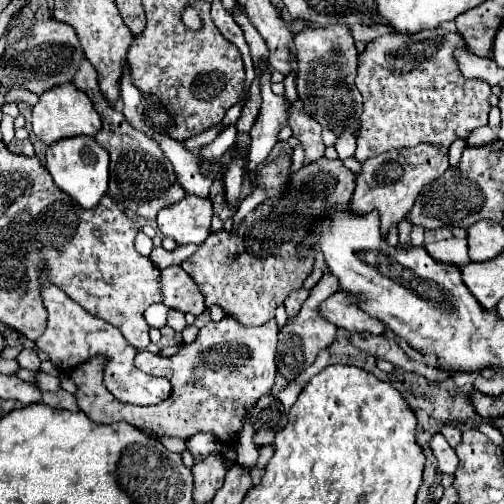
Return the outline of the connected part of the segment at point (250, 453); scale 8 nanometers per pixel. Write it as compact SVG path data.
M250 422L244 424L244 430L236 442L236 452L238 452L238 458L236 462L240 462L240 466L252 470L256 466L256 460L258 460L258 450L252 442L252 436L254 436L254 428L250 426Z

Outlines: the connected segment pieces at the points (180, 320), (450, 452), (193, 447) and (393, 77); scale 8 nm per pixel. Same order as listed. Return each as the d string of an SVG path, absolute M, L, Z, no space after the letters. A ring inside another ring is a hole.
M170 310L170 312L168 312L168 326L174 328L176 332L182 332L184 326L186 326L184 314L182 314L182 312L176 312L176 310Z
M436 434L432 440L430 440L430 446L432 446L432 452L438 460L438 466L444 474L454 474L456 472L456 464L458 464L458 456L454 452L454 448L450 448L448 442L444 442L444 436L442 434Z
M196 434L186 440L186 448L194 458L204 458L204 454L220 454L220 442L208 434Z
M436 28L436 30L422 30L412 36L402 34L384 34L372 40L366 50L358 58L358 76L356 86L364 98L364 114L362 114L362 128L358 136L356 160L364 162L382 154L392 148L404 146L418 146L418 144L432 144L448 154L450 144L458 138L466 140L472 130L478 126L488 124L490 112L490 84L484 80L464 78L456 66L454 52L456 48L464 46L464 40L458 32Z

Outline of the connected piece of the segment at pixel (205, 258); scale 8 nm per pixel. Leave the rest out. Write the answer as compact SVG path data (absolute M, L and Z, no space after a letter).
M320 158L318 162L302 166L290 180L288 194L284 196L286 200L266 200L256 206L254 212L238 224L238 230L212 232L198 252L182 262L182 270L198 284L206 298L206 306L222 306L224 312L242 326L260 326L268 322L288 294L302 288L312 272L312 254L300 258L296 252L296 246L306 240L308 226L326 210L348 206L354 182L356 174L350 172L342 160Z

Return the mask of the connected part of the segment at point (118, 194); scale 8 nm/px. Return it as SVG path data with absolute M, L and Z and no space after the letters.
M88 60L80 64L80 68L74 76L74 84L82 92L86 92L86 96L92 100L96 112L102 118L102 130L96 134L96 142L100 142L100 146L104 146L110 154L110 188L108 188L108 194L116 202L120 202L124 208L136 212L138 216L142 216L146 220L154 220L162 208L168 208L168 206L180 202L180 198L184 198L186 192L178 184L170 160L164 156L164 152L160 150L160 146L154 138L140 134L140 130L132 130L132 126L124 118L124 114L118 112L104 98L104 94L98 88L98 74Z

